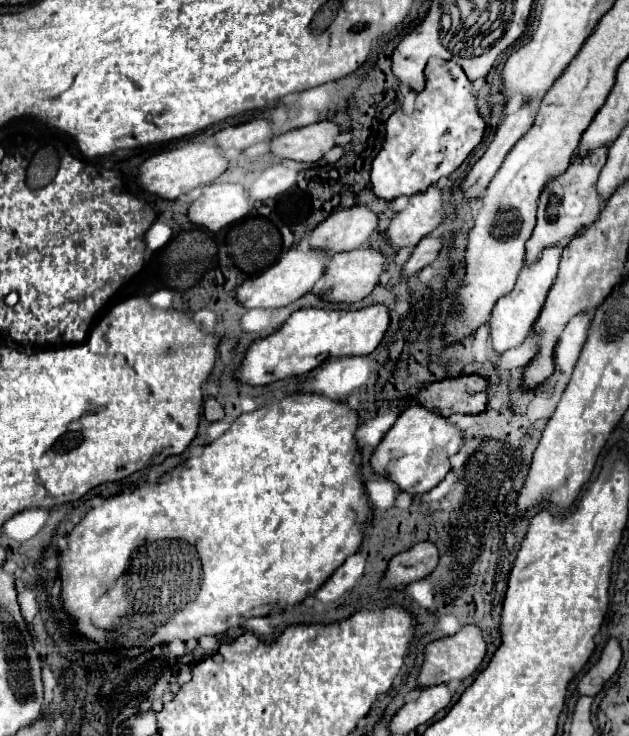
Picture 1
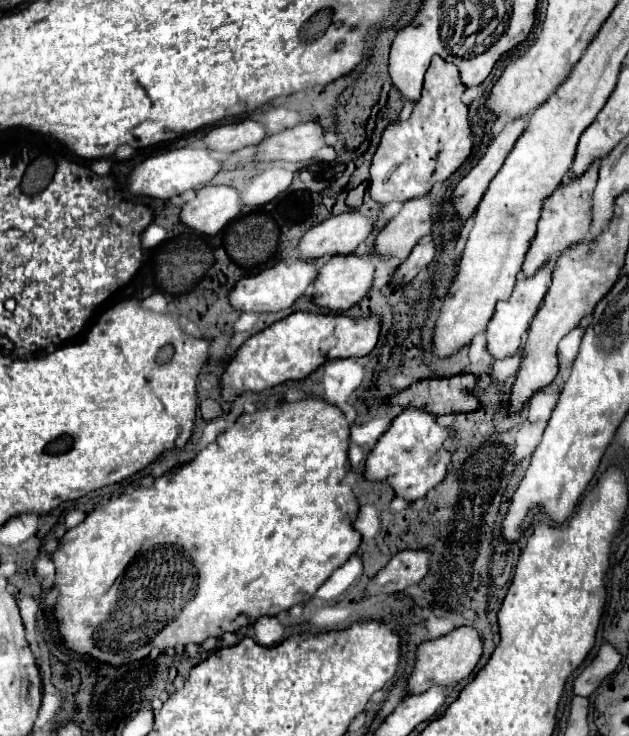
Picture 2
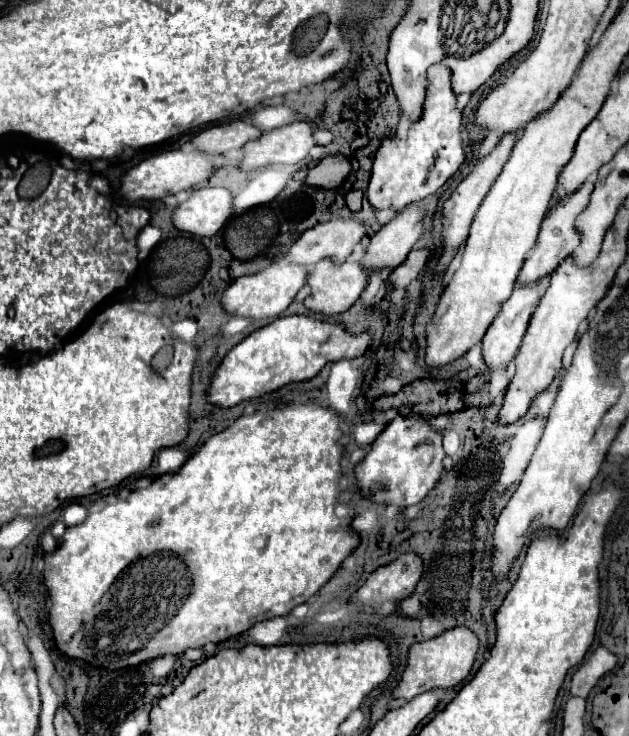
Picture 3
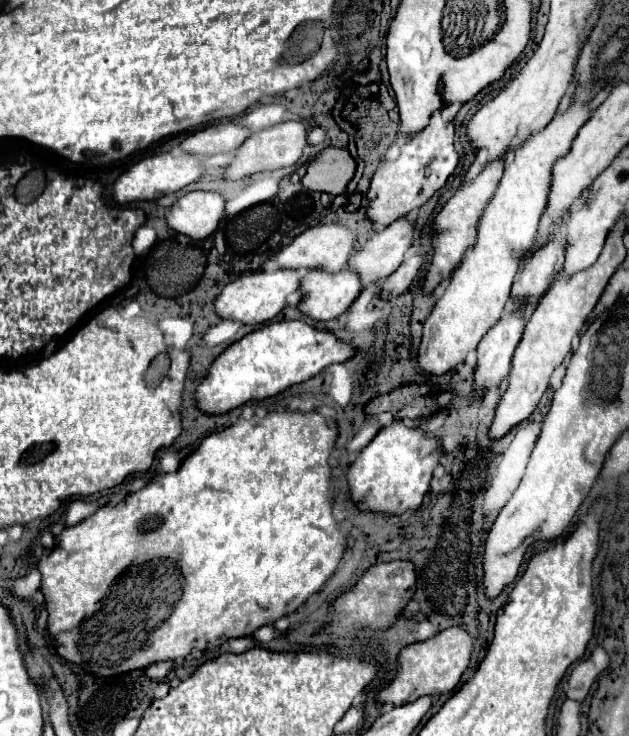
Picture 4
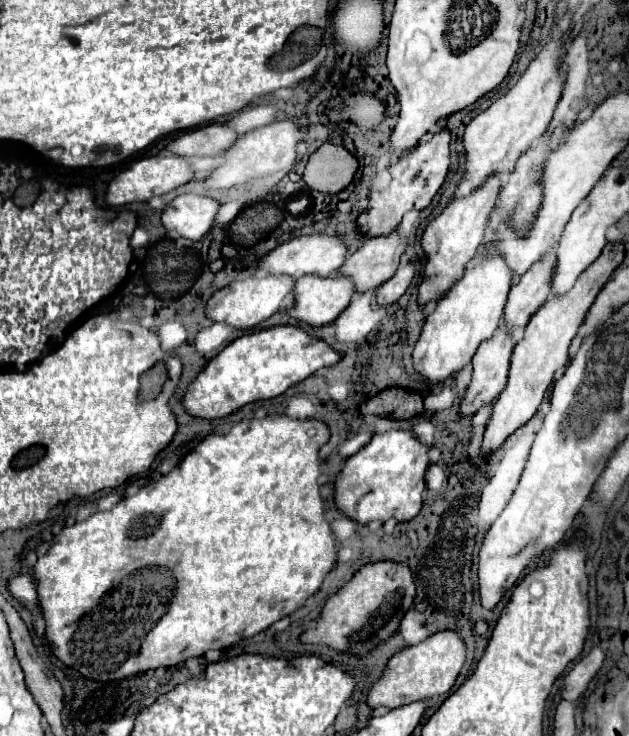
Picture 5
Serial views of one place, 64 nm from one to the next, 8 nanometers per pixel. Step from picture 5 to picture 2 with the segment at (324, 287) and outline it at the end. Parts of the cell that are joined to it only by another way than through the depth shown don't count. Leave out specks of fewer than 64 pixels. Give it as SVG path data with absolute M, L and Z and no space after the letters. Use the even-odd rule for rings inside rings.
M356 254L332 256L326 264L320 264L320 268L318 268L318 274L314 280L312 302L316 306L330 308L334 312L348 310L350 306L354 306L368 294L372 278L374 278L374 264L370 262L368 256L356 256Z

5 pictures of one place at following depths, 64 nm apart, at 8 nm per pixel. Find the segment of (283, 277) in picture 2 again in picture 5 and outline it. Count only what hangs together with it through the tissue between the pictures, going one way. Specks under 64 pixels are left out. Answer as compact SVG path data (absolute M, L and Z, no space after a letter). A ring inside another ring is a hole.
M290 276L246 278L232 282L230 286L212 294L212 298L206 304L206 318L210 318L212 322L224 322L232 328L252 328L262 320L270 318L274 312L278 312L284 296L290 294L292 288L294 288L294 278Z

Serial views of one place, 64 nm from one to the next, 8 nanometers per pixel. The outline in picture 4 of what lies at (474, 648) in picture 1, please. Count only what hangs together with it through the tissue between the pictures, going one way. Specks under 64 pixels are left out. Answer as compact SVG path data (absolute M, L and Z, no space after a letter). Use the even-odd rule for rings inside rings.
M448 628L432 636L430 640L410 644L400 650L398 664L396 664L396 676L390 680L388 686L384 686L374 700L378 704L394 704L402 706L406 702L414 702L420 696L432 696L450 692L458 682L462 672L468 668L472 652L472 638L462 628Z

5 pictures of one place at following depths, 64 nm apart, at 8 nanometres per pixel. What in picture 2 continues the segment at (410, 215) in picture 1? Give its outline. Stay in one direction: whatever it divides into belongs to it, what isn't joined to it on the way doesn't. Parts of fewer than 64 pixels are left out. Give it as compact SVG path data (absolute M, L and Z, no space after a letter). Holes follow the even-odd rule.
M430 196L404 202L402 210L378 232L374 240L376 254L404 260L418 240L430 234L430 208Z

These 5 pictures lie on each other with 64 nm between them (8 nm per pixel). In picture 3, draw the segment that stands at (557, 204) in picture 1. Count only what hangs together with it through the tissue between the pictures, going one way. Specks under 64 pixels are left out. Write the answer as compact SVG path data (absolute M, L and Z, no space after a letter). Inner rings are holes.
M586 182L578 192L574 192L572 196L568 196L566 200L562 200L558 206L554 206L554 208L550 210L550 216L544 218L542 230L540 230L540 234L538 234L538 242L536 242L536 246L528 252L526 262L524 262L524 266L522 266L520 274L518 274L518 280L516 280L516 282L518 282L520 286L524 286L524 284L538 284L538 282L542 282L544 278L548 278L548 276L560 266L560 262L564 262L564 260L572 254L572 250L578 246L580 236L578 236L576 230L574 230L574 220L576 220L576 216L588 206L592 188L594 188L594 184L588 184L588 182Z

